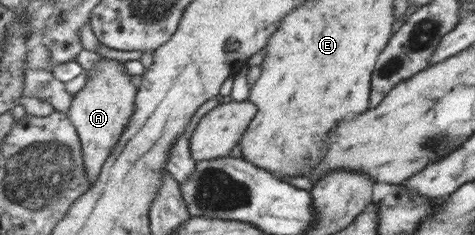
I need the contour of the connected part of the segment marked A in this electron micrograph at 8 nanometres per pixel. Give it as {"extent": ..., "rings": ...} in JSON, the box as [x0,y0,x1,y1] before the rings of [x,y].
{"extent":[67,58,135,185],"rings":[[[103,58],[99,60],[91,70],[85,71],[88,80],[86,84],[74,94],[71,102],[71,109],[67,114],[74,126],[78,129],[78,134],[81,140],[81,149],[84,151],[86,157],[86,174],[92,185],[98,180],[101,175],[103,166],[110,158],[110,155],[115,149],[115,142],[119,139],[129,116],[133,115],[133,95],[135,95],[135,87],[131,83],[131,75],[127,74],[123,64],[115,59]]]}

